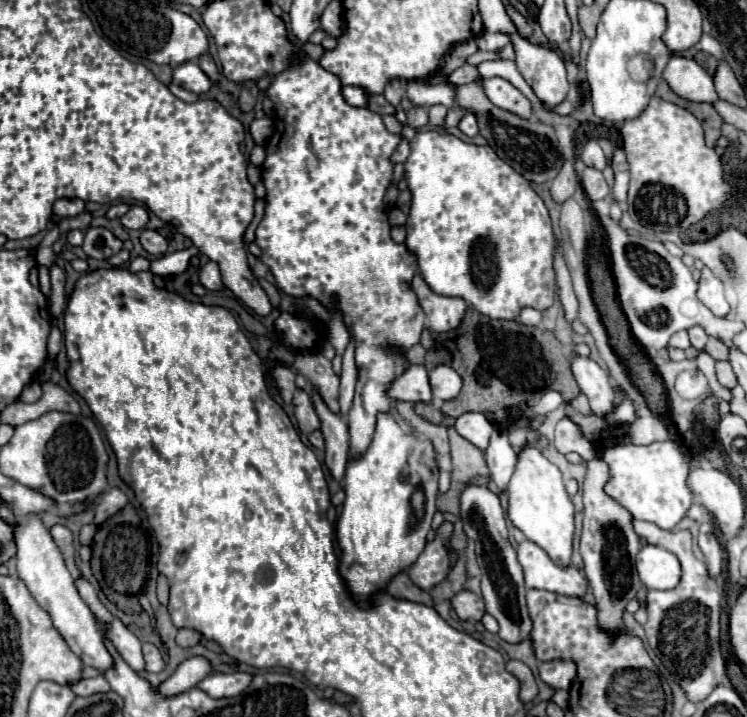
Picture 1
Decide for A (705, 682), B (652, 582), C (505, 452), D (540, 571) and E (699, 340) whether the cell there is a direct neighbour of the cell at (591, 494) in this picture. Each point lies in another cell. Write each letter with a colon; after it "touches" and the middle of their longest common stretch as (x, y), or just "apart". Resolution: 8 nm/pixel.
A: touches (635, 532)
B: touches (635, 566)
C: apart
D: touches (587, 581)
E: apart

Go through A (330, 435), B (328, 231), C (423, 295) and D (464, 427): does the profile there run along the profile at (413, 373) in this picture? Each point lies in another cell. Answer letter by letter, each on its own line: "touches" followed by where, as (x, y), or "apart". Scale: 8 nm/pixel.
A: apart
B: touches (398, 377)
C: apart
D: apart

